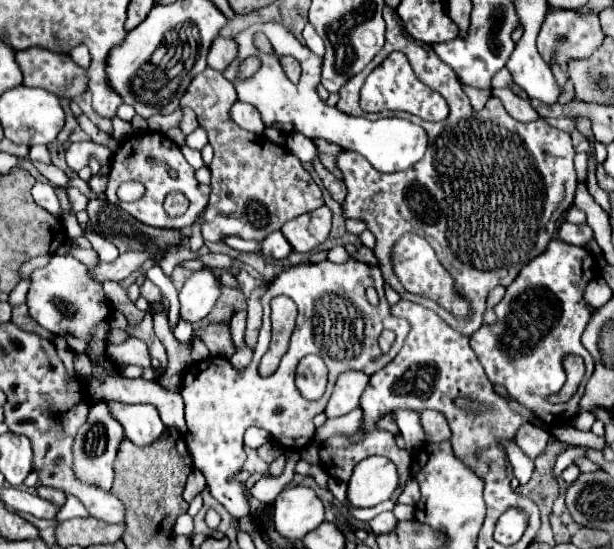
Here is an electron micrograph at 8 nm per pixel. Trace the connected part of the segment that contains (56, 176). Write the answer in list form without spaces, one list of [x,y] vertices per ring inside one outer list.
[[[26,158],[28,162],[32,162],[52,184],[56,184],[56,186],[64,186],[64,184],[68,184],[68,176],[60,170],[60,168],[56,168],[54,164],[44,164],[44,162],[36,162],[36,160],[30,160],[30,158]]]

